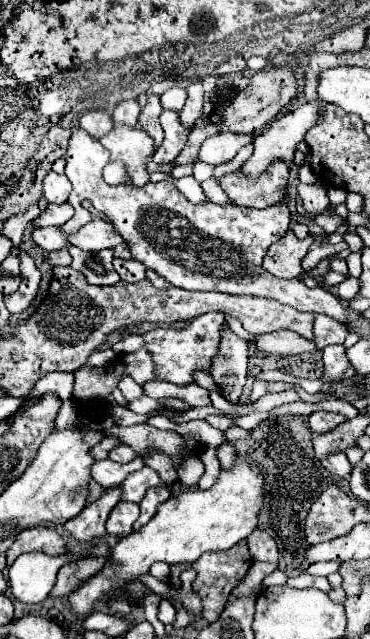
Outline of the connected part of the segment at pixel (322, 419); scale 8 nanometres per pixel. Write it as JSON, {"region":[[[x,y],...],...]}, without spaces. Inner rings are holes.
{"region":[[[319,410],[319,412],[313,412],[313,414],[309,416],[309,426],[311,426],[311,432],[323,434],[323,432],[333,430],[335,426],[339,426],[339,424],[341,424],[341,422],[345,422],[345,420],[347,420],[347,418],[345,418],[343,414]]]}

